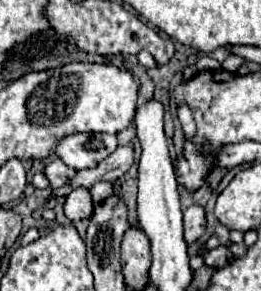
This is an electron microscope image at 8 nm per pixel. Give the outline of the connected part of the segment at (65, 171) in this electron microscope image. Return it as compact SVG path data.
M50 159L44 167L44 175L50 181L50 187L62 187L76 175L76 171L64 165L60 159Z

